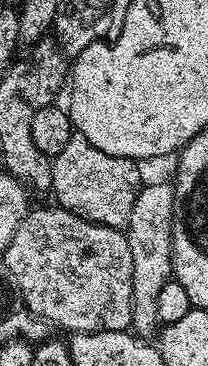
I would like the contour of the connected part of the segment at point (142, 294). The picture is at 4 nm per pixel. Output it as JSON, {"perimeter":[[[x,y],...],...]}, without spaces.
{"perimeter":[[[170,183],[140,187],[137,202],[133,202],[133,214],[129,214],[129,226],[125,230],[129,242],[129,254],[133,258],[133,310],[131,323],[139,334],[157,328],[157,298],[161,286],[172,279],[171,231],[173,230],[173,202],[175,189]]]}

